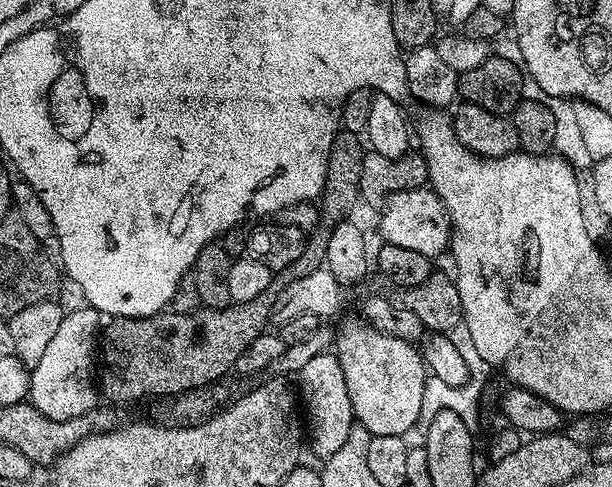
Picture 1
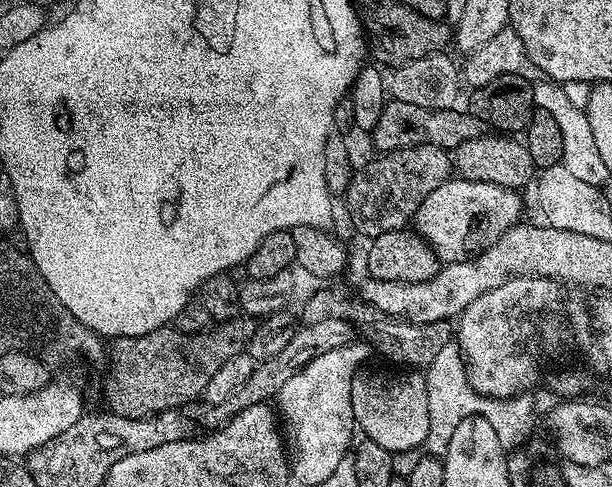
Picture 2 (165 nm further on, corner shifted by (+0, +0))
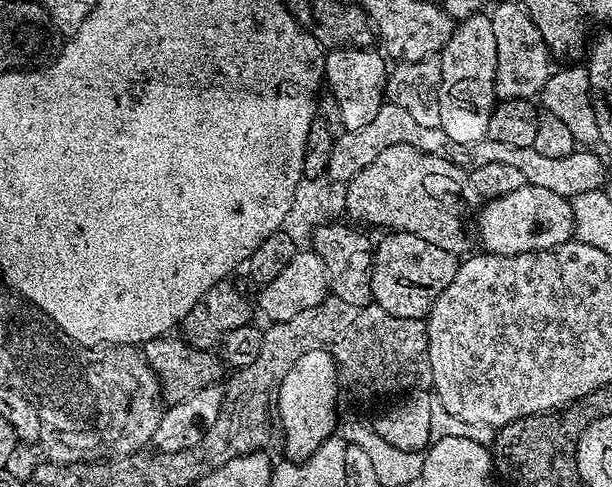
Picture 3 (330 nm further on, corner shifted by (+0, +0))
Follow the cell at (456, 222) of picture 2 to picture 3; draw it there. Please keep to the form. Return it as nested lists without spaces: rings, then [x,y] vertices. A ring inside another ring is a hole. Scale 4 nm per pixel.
[[[525,182],[518,190],[510,194],[491,197],[488,204],[476,216],[476,228],[480,231],[480,244],[485,253],[494,256],[517,256],[527,252],[545,252],[557,248],[559,244],[567,244],[573,239],[576,227],[572,213],[571,199],[562,194],[554,194],[554,190],[545,190],[543,186],[534,186]]]

